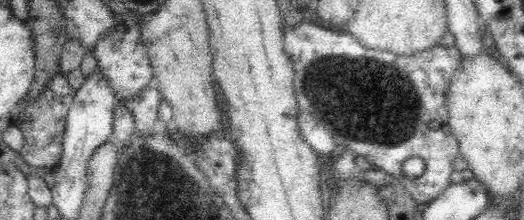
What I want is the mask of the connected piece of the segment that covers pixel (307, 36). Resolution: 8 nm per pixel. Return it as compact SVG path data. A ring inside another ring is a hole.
M308 16L303 22L300 22L296 28L289 28L284 24L284 52L290 57L295 70L294 92L298 107L301 108L301 111L308 113L315 119L319 120L319 122L329 131L329 134L333 137L333 141L335 141L336 145L339 144L339 146L342 146L343 148L352 150L356 156L363 156L363 158L369 161L372 168L383 170L388 174L395 176L409 191L410 195L417 203L427 204L428 202L435 200L445 188L452 184L450 177L454 172L453 163L455 158L460 155L460 152L457 139L449 128L449 114L446 101L447 92L450 88L449 84L462 62L461 54L457 51L455 46L444 48L443 46L436 45L435 47L416 53L412 56L397 56L388 51L363 47L363 45L361 45L350 33L346 32L346 30L335 32L335 30L323 25L312 16ZM412 156L418 156L425 160L426 170L420 178L409 180L409 178L406 178L403 175L403 163Z

